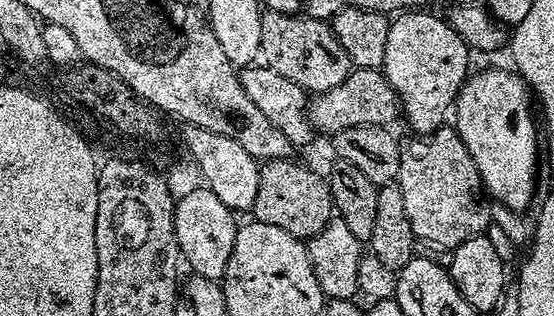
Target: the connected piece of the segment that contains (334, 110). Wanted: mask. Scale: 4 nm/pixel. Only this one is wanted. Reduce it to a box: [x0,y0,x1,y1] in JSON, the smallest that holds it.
[308,67,399,134]

